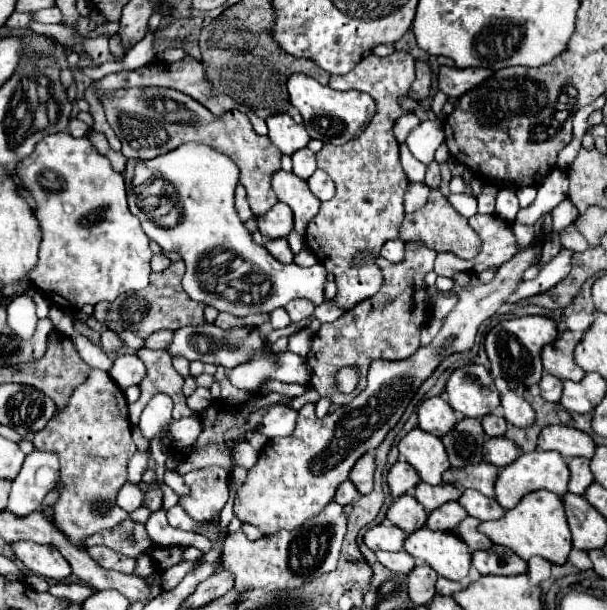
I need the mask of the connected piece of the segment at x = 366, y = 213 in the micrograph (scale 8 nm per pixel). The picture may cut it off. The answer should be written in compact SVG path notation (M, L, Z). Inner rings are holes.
M395 51L389 57L369 55L363 57L355 69L345 75L331 75L331 89L357 89L369 93L377 103L377 113L371 119L369 127L353 141L333 147L325 145L317 153L317 165L323 169L335 183L335 197L321 203L319 213L309 221L305 243L323 263L327 273L335 277L339 293L333 303L343 309L351 309L359 301L373 297L381 285L381 269L377 269L375 259L387 239L399 235L403 211L403 195L409 185L407 175L399 163L399 145L393 137L395 121L405 113L397 99L409 93L409 85L415 77L415 59L407 51ZM365 253L367 257L355 265L355 255Z

